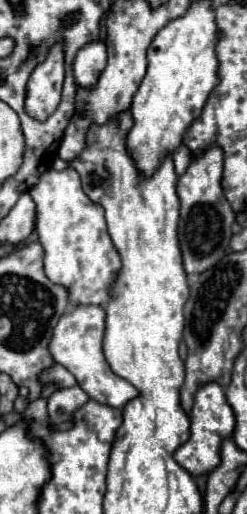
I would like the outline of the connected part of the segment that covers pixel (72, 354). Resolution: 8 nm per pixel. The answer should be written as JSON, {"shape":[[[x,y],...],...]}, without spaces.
{"shape":[[[79,305],[65,313],[57,327],[53,329],[53,339],[49,343],[49,351],[55,363],[63,365],[79,383],[79,387],[97,403],[123,409],[125,401],[133,401],[137,397],[137,389],[129,385],[129,381],[117,377],[103,355],[103,333],[105,333],[105,311],[97,305]]]}

